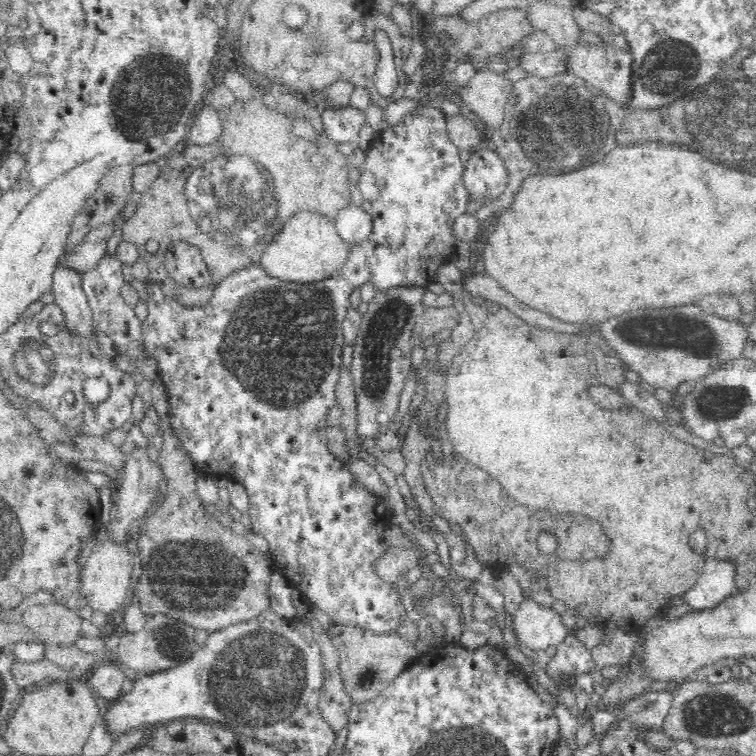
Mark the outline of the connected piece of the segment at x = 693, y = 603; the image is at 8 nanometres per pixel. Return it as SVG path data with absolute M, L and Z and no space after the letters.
M706 560L699 572L697 583L679 596L679 602L688 604L688 611L703 611L716 608L734 590L734 565Z

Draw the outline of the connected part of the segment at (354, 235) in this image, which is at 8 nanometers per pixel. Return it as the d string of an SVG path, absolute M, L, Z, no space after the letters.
M348 206L336 216L336 230L350 247L368 239L372 229L372 217L362 206Z

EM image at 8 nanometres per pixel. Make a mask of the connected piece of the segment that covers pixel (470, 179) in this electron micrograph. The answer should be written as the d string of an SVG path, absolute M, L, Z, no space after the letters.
M485 143L470 153L470 159L464 164L462 185L467 198L480 196L487 201L504 194L508 186L508 173L503 157Z

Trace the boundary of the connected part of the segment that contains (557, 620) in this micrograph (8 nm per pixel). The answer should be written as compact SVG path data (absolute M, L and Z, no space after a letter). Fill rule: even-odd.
M531 599L522 601L513 612L512 628L515 638L534 651L556 647L571 632L553 608L543 607Z

